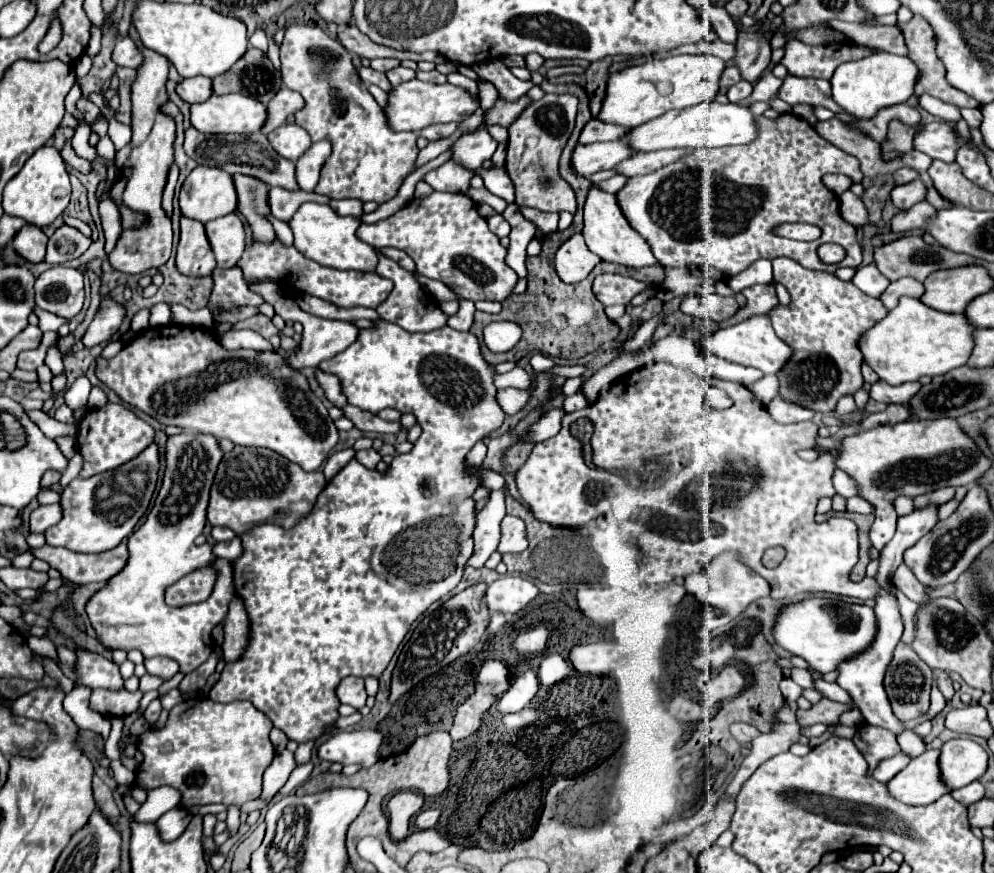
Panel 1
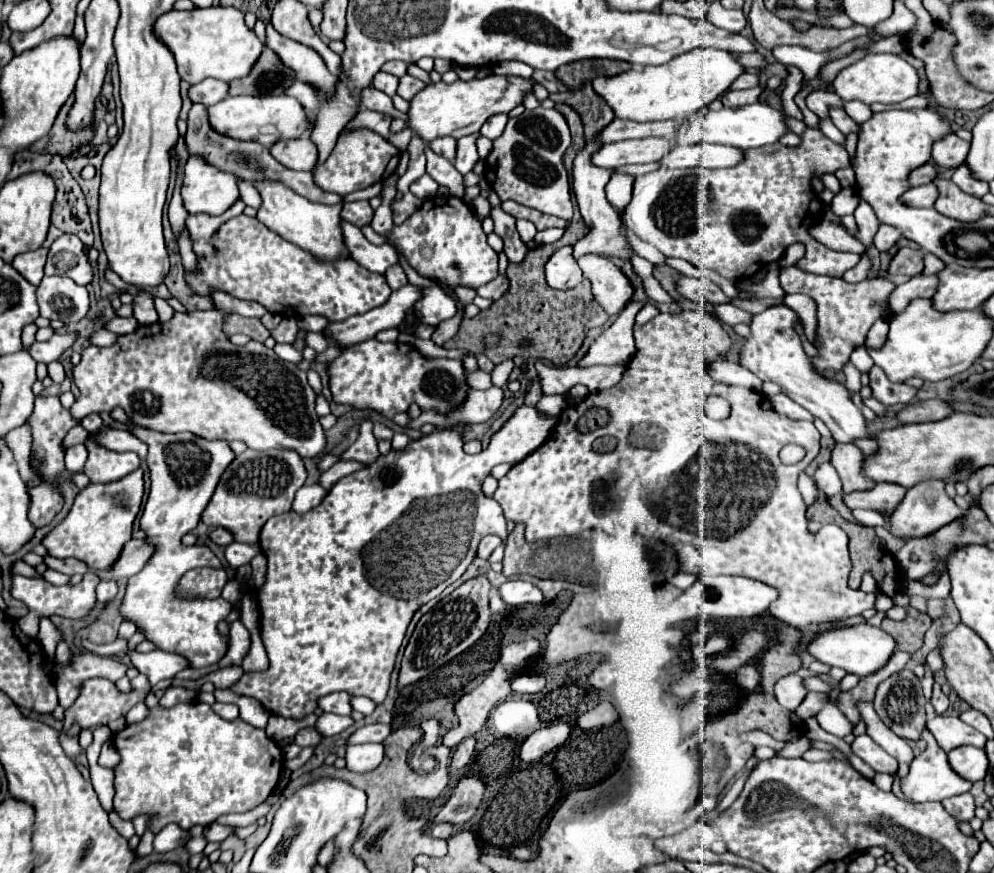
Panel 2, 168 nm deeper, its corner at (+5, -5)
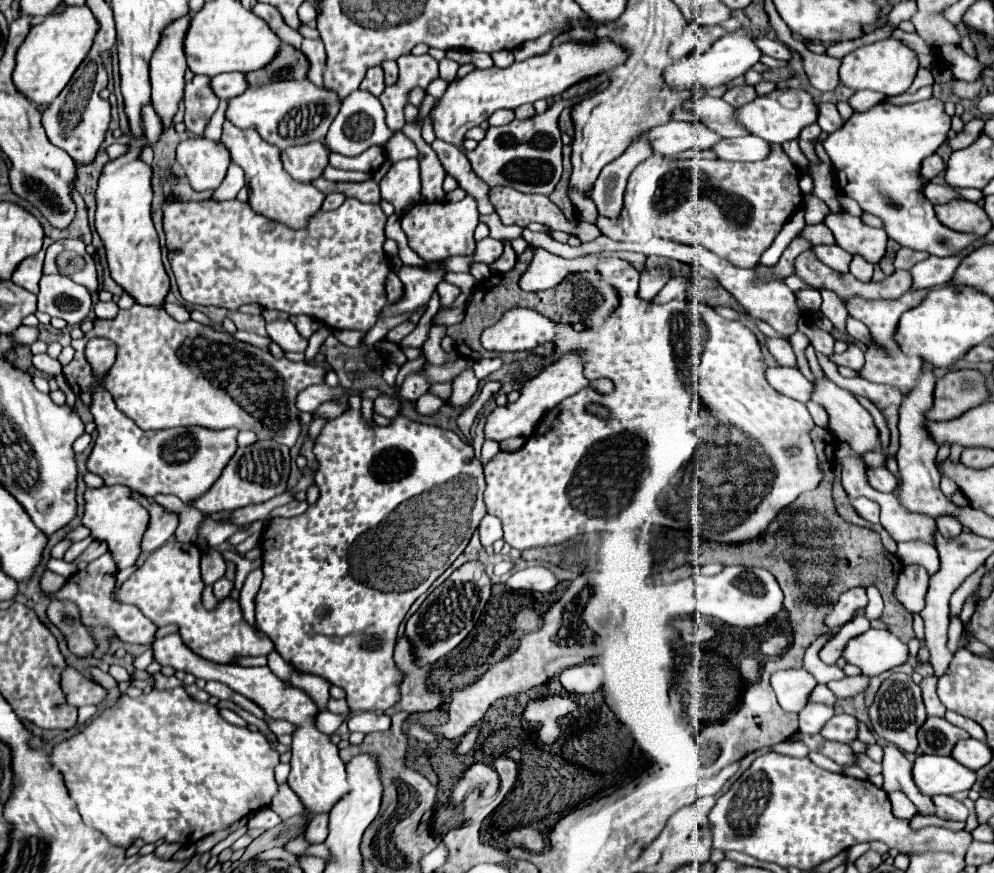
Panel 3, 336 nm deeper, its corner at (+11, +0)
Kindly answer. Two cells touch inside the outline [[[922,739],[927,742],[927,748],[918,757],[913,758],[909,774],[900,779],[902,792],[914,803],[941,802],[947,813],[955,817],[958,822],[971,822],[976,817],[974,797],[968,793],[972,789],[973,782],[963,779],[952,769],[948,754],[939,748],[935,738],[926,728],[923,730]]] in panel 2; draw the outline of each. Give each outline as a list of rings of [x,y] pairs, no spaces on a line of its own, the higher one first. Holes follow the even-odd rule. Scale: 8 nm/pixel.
[[[928,729],[923,730],[922,739],[927,742],[927,748],[910,763],[910,771],[901,781],[901,790],[914,803],[941,802],[948,797],[967,793],[972,789],[973,782],[967,781],[955,772],[948,761],[948,754],[939,748],[935,738]]]
[[[968,792],[954,797],[948,797],[948,799],[941,801],[941,805],[958,822],[971,822],[976,817],[974,813],[976,809],[974,797]]]

